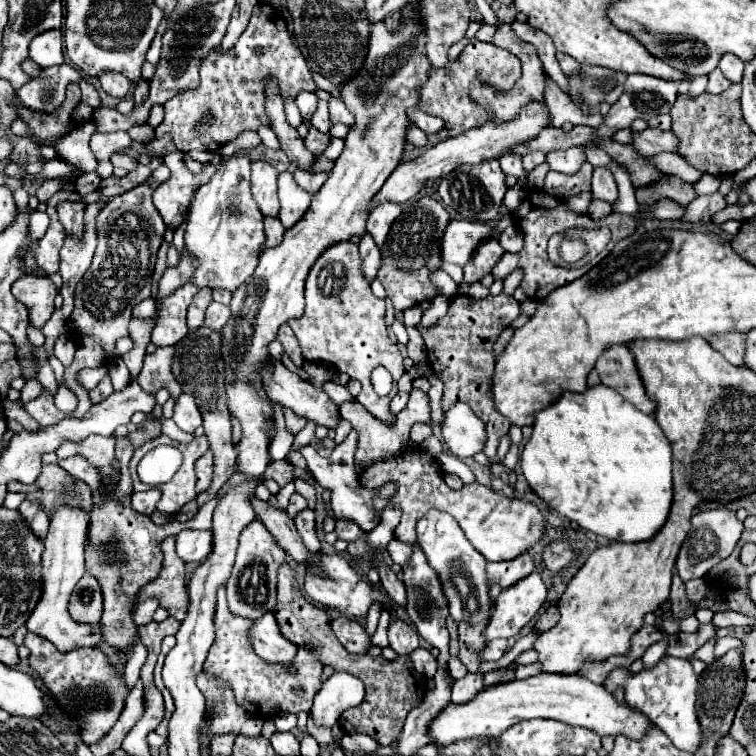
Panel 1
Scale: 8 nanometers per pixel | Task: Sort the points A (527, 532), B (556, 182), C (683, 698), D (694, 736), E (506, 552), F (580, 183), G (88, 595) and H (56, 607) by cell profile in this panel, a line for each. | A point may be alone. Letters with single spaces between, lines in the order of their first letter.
A E
B F
C D
G
H

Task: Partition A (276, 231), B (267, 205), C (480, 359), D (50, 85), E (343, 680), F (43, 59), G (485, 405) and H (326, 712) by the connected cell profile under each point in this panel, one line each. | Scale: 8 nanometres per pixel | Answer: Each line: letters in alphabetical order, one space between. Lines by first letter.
A
B
C G
D
E H
F

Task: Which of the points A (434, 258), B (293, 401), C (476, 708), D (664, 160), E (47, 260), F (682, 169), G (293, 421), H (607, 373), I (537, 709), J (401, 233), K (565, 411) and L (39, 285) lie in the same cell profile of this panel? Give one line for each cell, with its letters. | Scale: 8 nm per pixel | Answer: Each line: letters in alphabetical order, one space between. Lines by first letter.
A J
B
C I
D F
E
G
H
K
L

